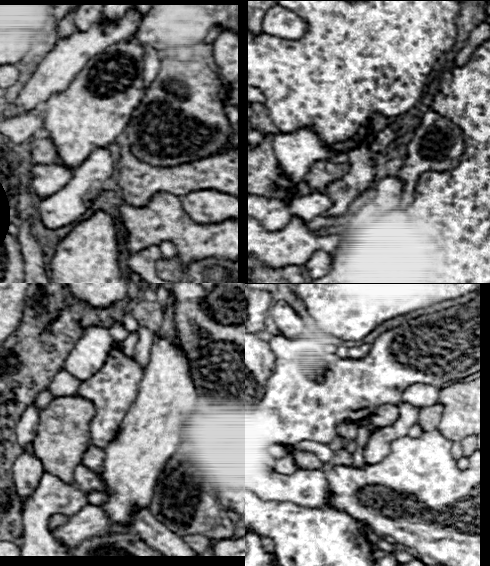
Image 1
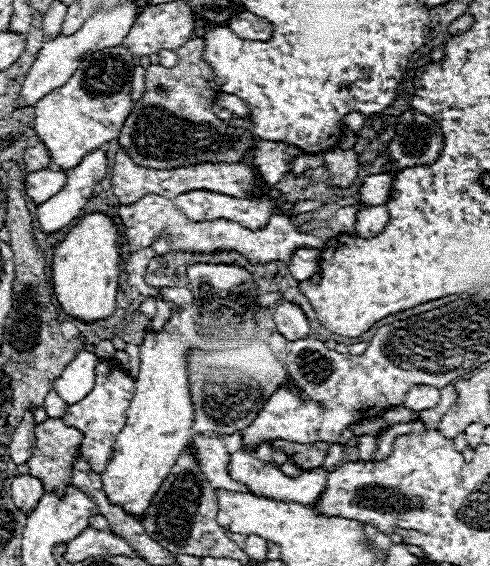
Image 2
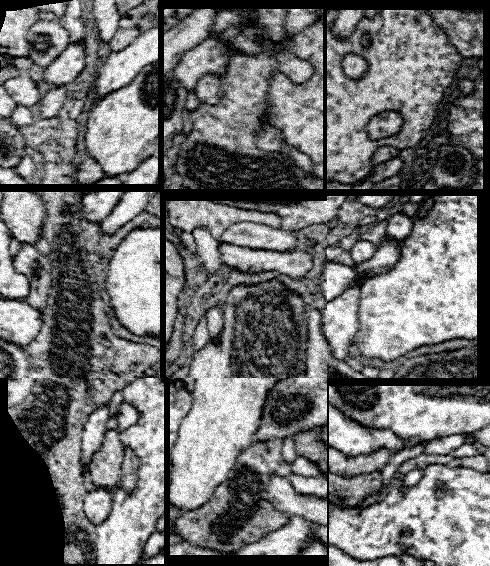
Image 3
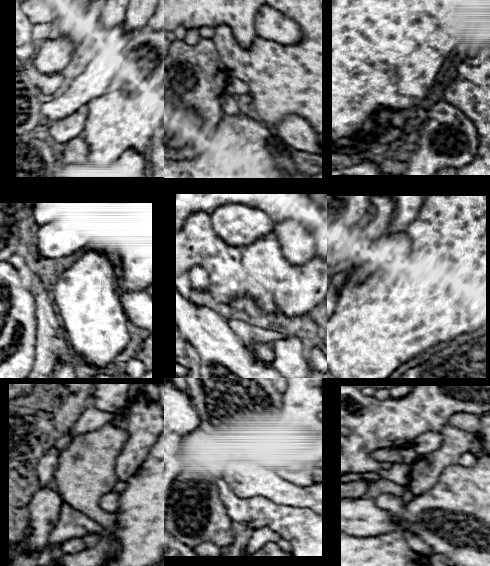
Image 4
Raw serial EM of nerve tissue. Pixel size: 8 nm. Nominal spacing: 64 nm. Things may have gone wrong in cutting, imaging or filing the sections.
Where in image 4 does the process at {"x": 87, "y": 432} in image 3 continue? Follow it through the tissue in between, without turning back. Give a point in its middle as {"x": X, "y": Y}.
{"x": 48, "y": 465}

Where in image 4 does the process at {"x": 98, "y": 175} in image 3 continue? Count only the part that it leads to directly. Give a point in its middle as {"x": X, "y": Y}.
{"x": 76, "y": 152}

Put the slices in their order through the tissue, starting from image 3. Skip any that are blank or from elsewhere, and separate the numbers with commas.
3, 2, 1, 4

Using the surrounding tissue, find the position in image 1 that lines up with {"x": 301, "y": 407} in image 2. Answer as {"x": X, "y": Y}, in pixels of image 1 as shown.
{"x": 298, "y": 405}

